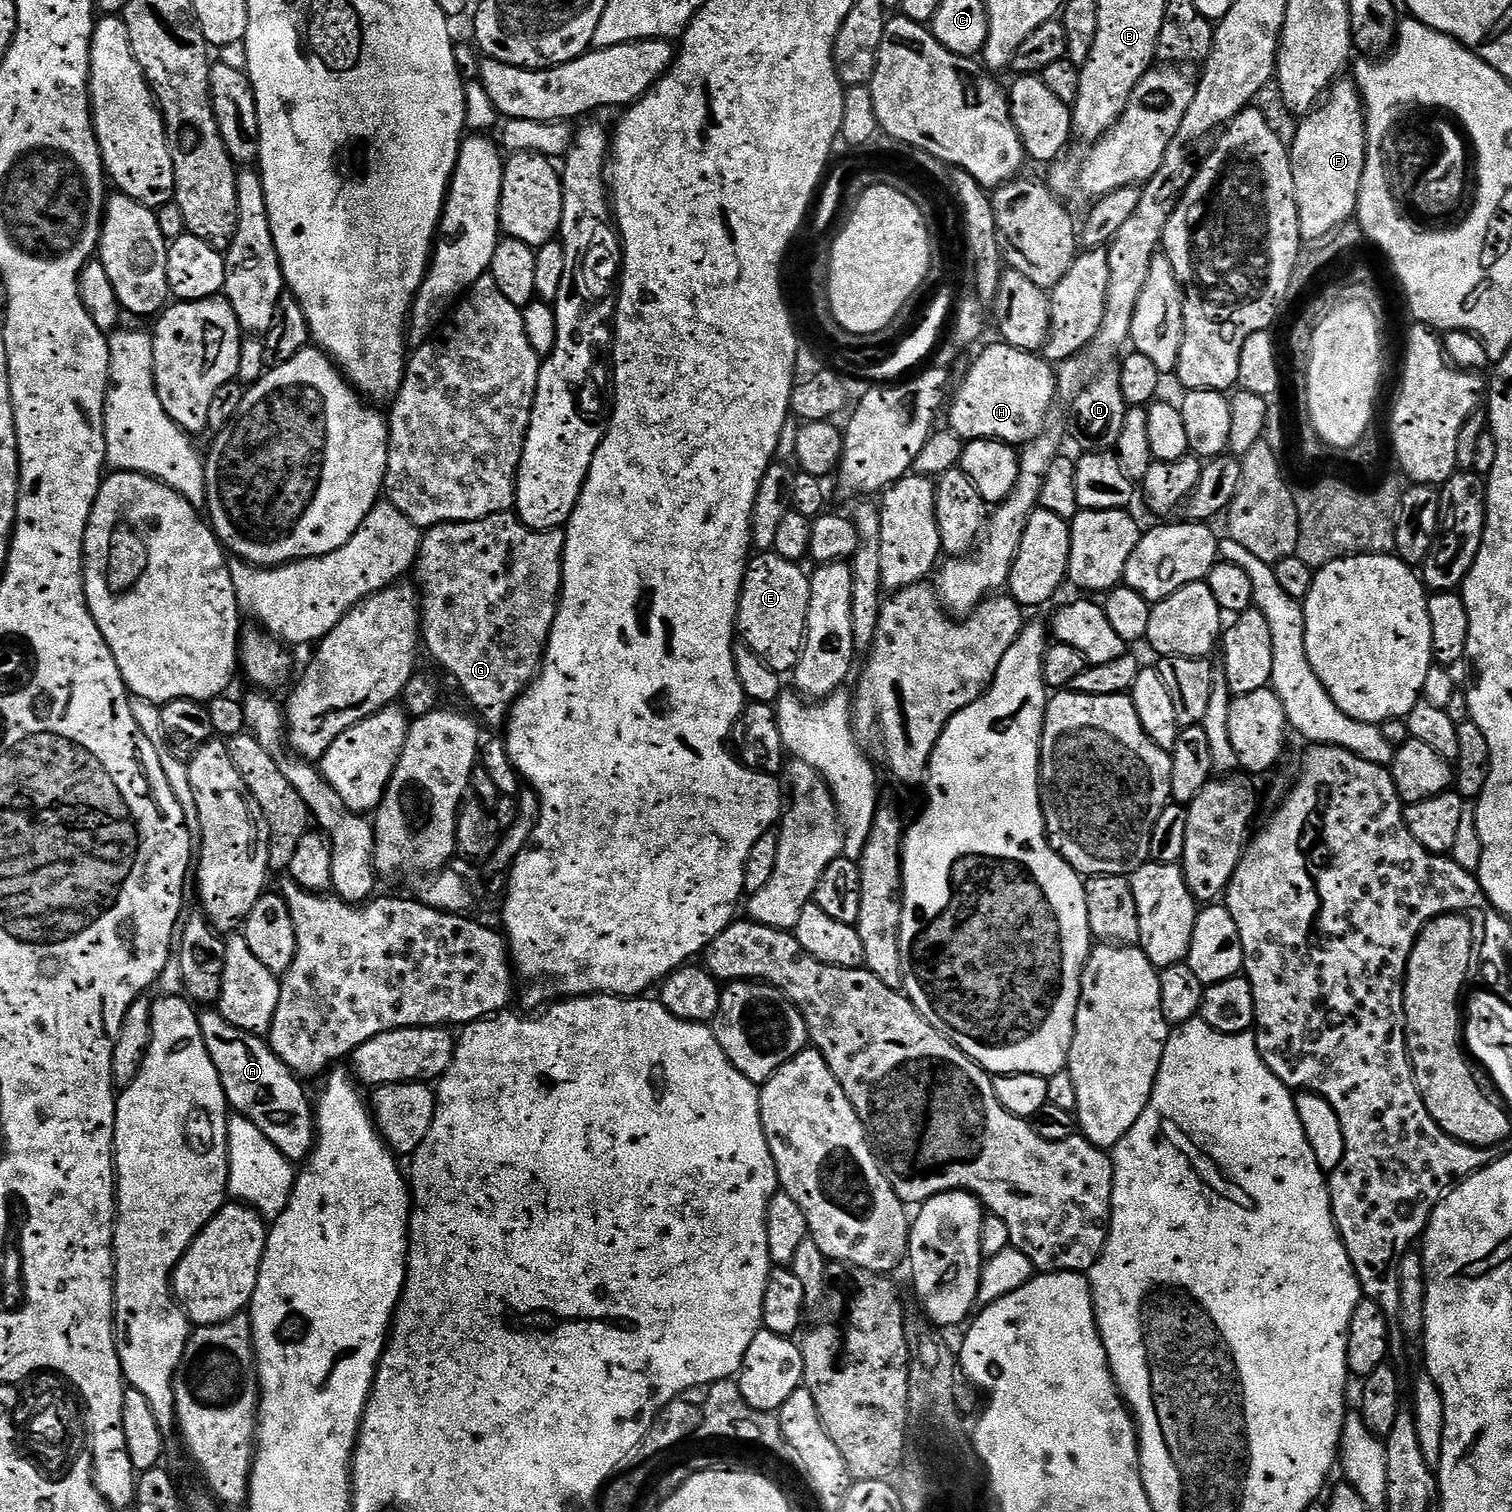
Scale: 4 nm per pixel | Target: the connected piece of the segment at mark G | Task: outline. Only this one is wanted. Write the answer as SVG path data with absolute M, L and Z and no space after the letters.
M511 511L496 512L481 520L467 520L457 524L436 524L423 533L420 541L420 552L416 555L414 573L420 579L418 583L418 607L420 609L420 631L422 644L428 652L456 679L458 687L464 691L464 696L480 711L479 719L492 728L503 729L506 717L517 696L528 689L528 685L536 679L544 658L544 650L548 647L548 635L552 629L552 620L556 617L557 600L560 594L560 571L564 565L564 532L549 530L537 532L528 528Z

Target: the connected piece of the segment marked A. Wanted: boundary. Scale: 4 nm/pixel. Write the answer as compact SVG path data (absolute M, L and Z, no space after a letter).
M219 1010L201 1011L199 1018L202 1042L206 1042L206 1050L214 1062L214 1070L218 1070L218 1078L222 1082L222 1090L228 1099L229 1109L235 1115L244 1116L250 1122L254 1122L254 1126L258 1126L258 1130L262 1130L262 1134L266 1134L266 1138L270 1138L270 1142L274 1142L274 1146L287 1160L307 1161L314 1147L314 1112L310 1107L310 1100L308 1104L308 1096L304 1093L303 1086L300 1085L303 1084L301 1077L291 1072L274 1055L263 1035L247 1032L226 1022L226 1018Z

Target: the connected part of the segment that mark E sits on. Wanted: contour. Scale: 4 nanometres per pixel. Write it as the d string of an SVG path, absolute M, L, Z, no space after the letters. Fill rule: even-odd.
M777 552L753 555L744 572L744 585L740 591L740 605L736 615L739 639L762 662L781 674L791 673L804 650L804 631L808 628L810 606L810 576L794 560L782 558Z

